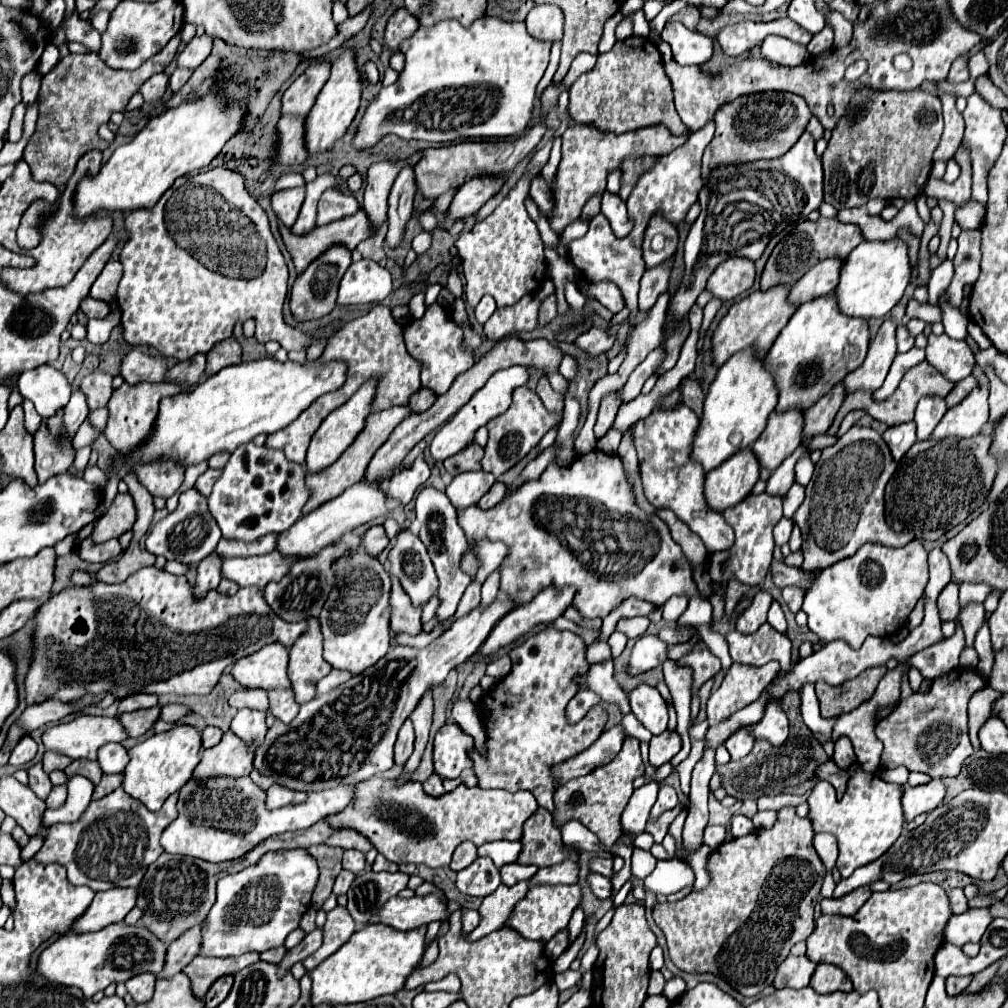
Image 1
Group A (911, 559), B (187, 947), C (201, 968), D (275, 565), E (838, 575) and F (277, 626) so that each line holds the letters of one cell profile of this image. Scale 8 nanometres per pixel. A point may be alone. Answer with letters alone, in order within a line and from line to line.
A E
B
C
D
F

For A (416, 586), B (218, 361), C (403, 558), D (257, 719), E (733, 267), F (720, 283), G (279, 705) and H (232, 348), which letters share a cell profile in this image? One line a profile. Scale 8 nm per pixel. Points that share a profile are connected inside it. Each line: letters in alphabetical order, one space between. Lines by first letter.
A C
B H
D
E F
G

